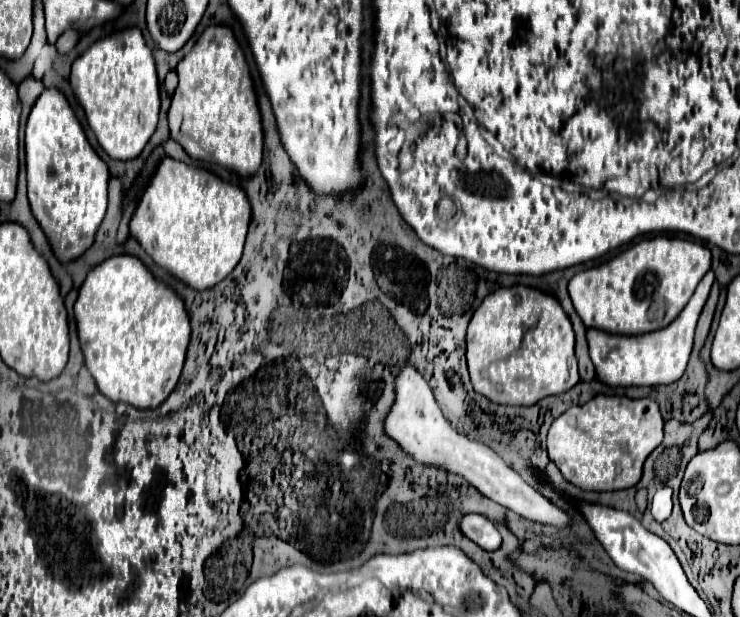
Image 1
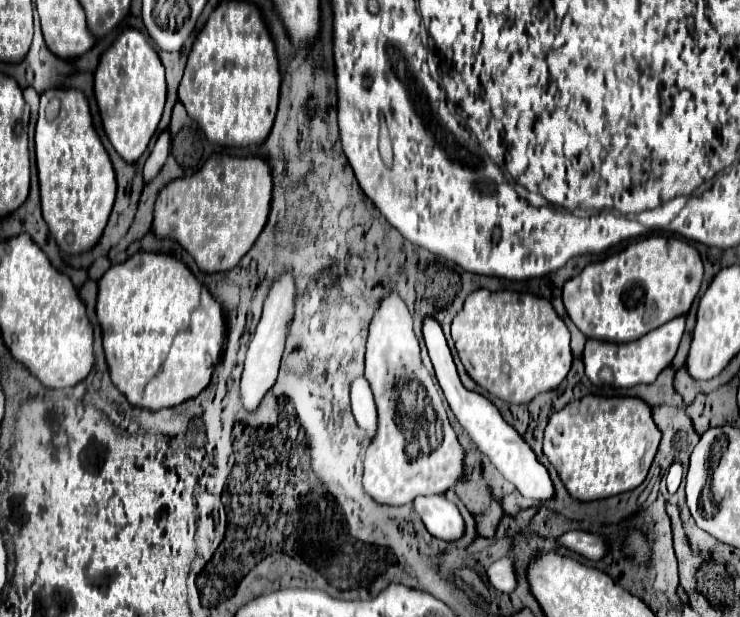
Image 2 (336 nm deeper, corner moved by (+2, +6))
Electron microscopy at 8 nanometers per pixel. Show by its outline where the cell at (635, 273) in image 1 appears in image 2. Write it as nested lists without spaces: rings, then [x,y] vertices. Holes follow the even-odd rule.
[[[653,235],[639,239],[605,261],[587,265],[563,285],[569,319],[589,339],[629,343],[663,323],[685,315],[699,293],[703,263],[693,245],[677,237]]]

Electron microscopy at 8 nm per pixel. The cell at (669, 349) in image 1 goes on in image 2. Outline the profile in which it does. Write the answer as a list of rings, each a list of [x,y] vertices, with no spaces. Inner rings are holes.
[[[675,317],[675,321],[669,321],[667,325],[661,325],[659,329],[643,335],[639,341],[631,343],[605,343],[597,339],[589,339],[585,343],[583,351],[583,363],[585,363],[585,375],[593,385],[613,385],[613,387],[635,387],[639,383],[651,383],[657,379],[657,375],[671,365],[681,335],[685,331],[685,317]]]

